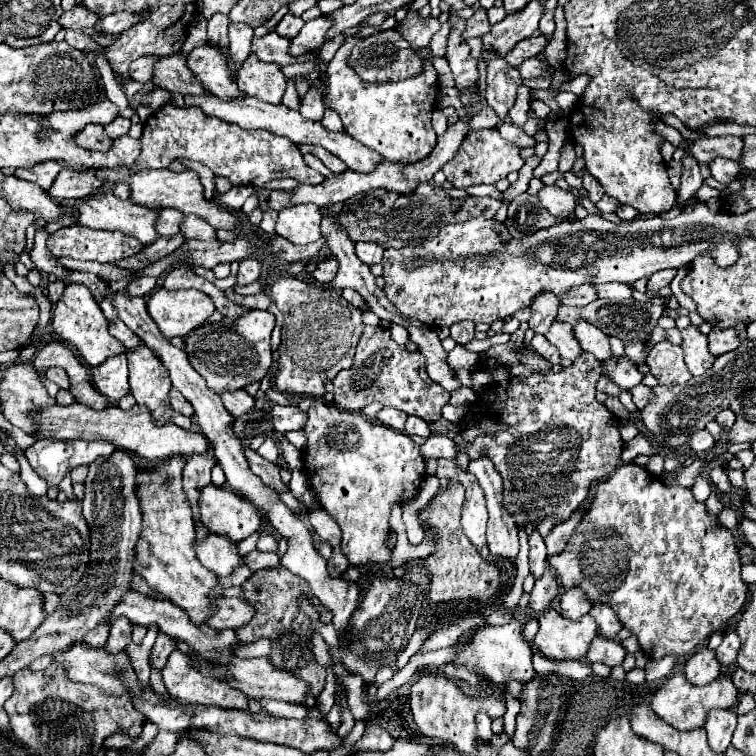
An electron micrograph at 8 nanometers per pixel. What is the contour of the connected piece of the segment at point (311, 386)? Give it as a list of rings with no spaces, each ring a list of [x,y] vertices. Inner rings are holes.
[[[281,276],[271,284],[271,300],[283,314],[279,360],[273,372],[273,386],[279,392],[323,396],[325,382],[337,372],[353,366],[355,346],[363,332],[361,310],[341,296],[337,288],[319,288],[295,276]]]

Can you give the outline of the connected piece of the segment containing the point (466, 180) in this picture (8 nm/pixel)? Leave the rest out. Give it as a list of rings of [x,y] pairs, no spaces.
[[[473,130],[465,136],[457,156],[443,166],[443,174],[453,188],[469,188],[475,184],[495,184],[499,178],[505,178],[509,172],[521,170],[525,162],[519,156],[519,148],[511,142],[505,142],[497,130]]]

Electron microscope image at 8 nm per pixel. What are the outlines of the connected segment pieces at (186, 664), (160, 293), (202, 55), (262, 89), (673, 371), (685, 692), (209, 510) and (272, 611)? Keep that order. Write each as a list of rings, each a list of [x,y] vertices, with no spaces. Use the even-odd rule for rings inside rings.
[[[175,650],[165,668],[161,670],[165,688],[171,696],[175,696],[183,704],[203,704],[203,706],[219,706],[219,708],[237,708],[237,710],[247,710],[249,708],[249,696],[243,692],[237,692],[235,688],[229,686],[227,678],[217,678],[213,674],[203,674],[199,668],[193,668],[193,658]]]
[[[157,288],[147,300],[147,312],[157,322],[165,338],[187,336],[201,326],[213,312],[213,300],[199,290],[169,292]]]
[[[209,44],[195,48],[189,58],[187,66],[193,70],[193,74],[203,82],[203,86],[213,92],[215,96],[229,98],[229,96],[245,96],[233,80],[229,80],[227,70],[227,58],[217,52],[217,48],[209,48]]]
[[[251,54],[241,68],[237,68],[237,86],[247,94],[263,102],[281,104],[285,94],[285,76],[279,64],[261,62]]]
[[[659,342],[655,344],[647,354],[647,364],[651,368],[651,374],[659,380],[659,384],[683,384],[691,378],[691,372],[685,368],[683,362],[683,350],[681,346],[675,346],[671,342]]]
[[[675,674],[653,696],[651,710],[659,718],[663,718],[665,722],[669,722],[673,728],[677,728],[677,730],[693,730],[693,728],[701,728],[705,724],[705,716],[709,714],[709,710],[715,710],[715,708],[733,708],[733,704],[737,702],[737,694],[739,692],[733,686],[731,678],[725,676],[725,674],[721,674],[719,678],[715,678],[709,686],[689,684],[689,680],[683,674]]]
[[[209,484],[201,490],[199,504],[209,532],[229,536],[233,542],[241,542],[261,526],[261,512],[229,488]]]
[[[269,568],[269,570],[257,570],[245,584],[243,584],[243,600],[251,602],[257,608],[255,618],[237,628],[237,638],[241,644],[245,642],[253,642],[259,638],[275,638],[279,632],[283,630],[293,630],[295,632],[295,642],[299,640],[309,640],[313,626],[311,620],[299,610],[297,606],[297,596],[299,594],[307,594],[309,586],[303,586],[305,580],[301,580],[299,576],[291,574],[287,568]]]

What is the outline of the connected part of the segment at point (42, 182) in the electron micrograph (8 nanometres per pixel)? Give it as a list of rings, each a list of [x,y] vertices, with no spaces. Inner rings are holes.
[[[41,162],[41,164],[35,164],[33,168],[17,168],[15,170],[15,176],[21,178],[21,180],[27,180],[27,182],[35,182],[39,184],[41,188],[49,188],[55,180],[55,176],[59,174],[61,166],[57,162]]]

